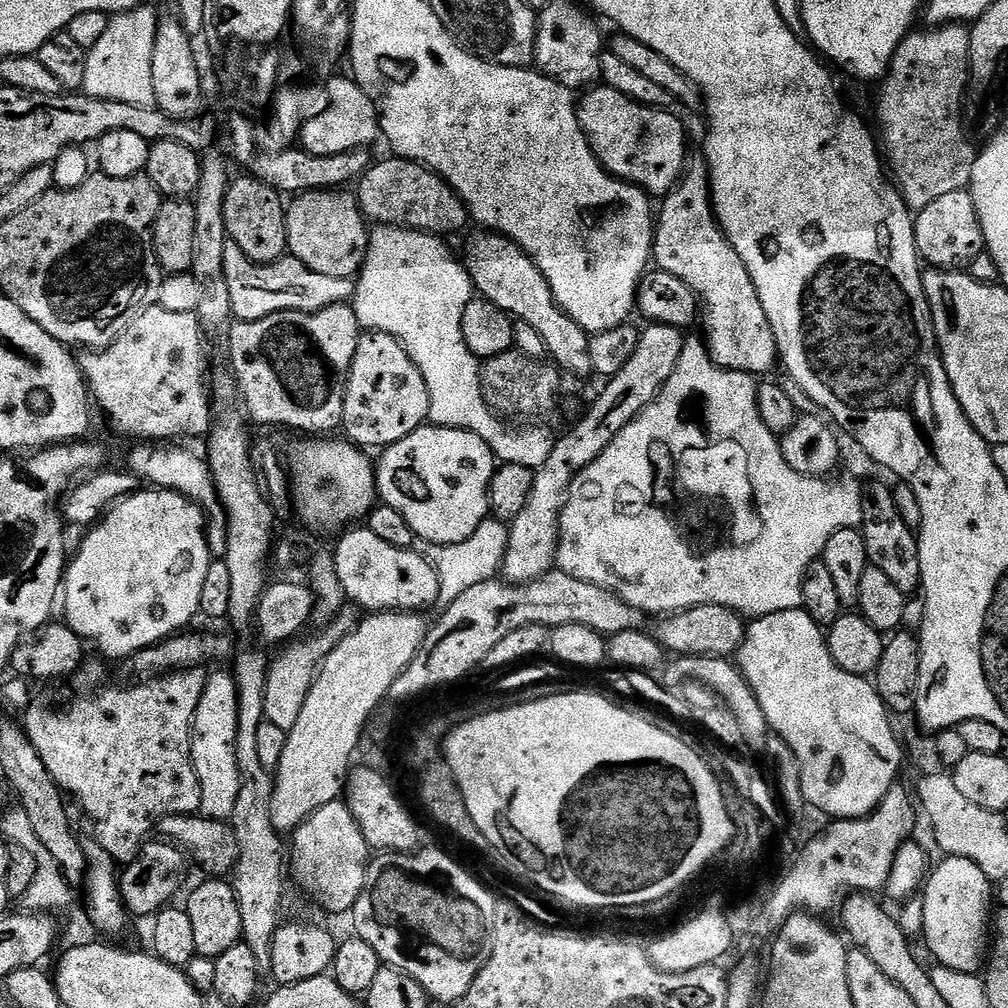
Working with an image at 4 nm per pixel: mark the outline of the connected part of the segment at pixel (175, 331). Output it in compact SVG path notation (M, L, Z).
M153 306L148 308L142 314L138 314L138 318L134 318L134 322L130 322L130 326L124 331L113 344L103 350L88 350L79 357L78 363L80 373L84 376L84 382L88 386L91 399L94 401L95 407L105 412L112 419L112 424L124 436L136 440L132 442L176 442L180 435L184 436L201 436L207 437L214 427L214 415L212 416L212 404L208 401L208 352L204 349L205 329L196 314L170 314L170 310Z

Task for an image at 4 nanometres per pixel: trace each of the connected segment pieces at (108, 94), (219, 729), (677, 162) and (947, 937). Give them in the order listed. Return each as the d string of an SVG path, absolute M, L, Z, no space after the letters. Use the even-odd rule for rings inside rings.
M147 6L134 8L130 12L121 12L113 15L106 26L106 34L102 34L98 46L88 49L88 61L86 62L86 78L83 91L94 98L113 100L114 102L130 102L134 106L153 106L154 81L150 75L150 62L154 54L154 34L158 12Z
M213 671L202 690L202 702L198 702L192 723L192 761L200 779L200 812L211 820L231 821L234 802L238 802L237 728L236 679L227 671Z
M592 86L579 97L576 113L588 145L611 176L627 180L656 198L676 185L689 152L684 145L684 124L672 110L639 104L607 86Z
M947 856L941 861L929 873L922 890L922 930L926 946L939 965L976 974L985 965L990 948L994 886L969 859Z

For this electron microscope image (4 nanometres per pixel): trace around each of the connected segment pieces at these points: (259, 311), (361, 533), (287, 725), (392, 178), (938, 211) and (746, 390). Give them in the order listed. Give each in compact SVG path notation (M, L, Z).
M232 240L226 242L226 286L230 286L232 314L237 321L261 320L279 312L317 312L326 306L351 301L354 284L346 278L326 278L326 274L314 274L302 262L285 254L272 264L256 264Z
M356 526L345 531L339 537L340 540L334 547L334 566L338 570L338 582L342 582L342 590L349 601L352 600L368 614L378 612L415 612L423 613L423 608L431 604L439 605L440 587L438 586L438 574L434 574L434 566L425 562L412 548L395 548L390 542L382 542L366 526Z
M341 611L336 619L325 627L328 629L320 636L298 646L289 645L290 648L280 655L277 661L274 660L269 665L267 686L264 689L263 698L263 712L267 723L279 726L284 731L292 729L297 724L302 706L305 705L306 696L312 689L320 665L323 664L325 657L335 650L342 639L353 631L358 622L357 616L355 617L348 611Z
M377 159L355 185L354 195L360 201L360 209L364 211L369 221L380 226L394 224L399 228L414 228L418 232L427 232L441 238L449 238L448 236L462 231L467 224L470 224L470 213L460 201L460 195L438 173L431 172L423 164L415 164L412 160L391 159Z
M971 191L945 194L930 202L926 210L915 213L916 250L921 261L936 270L967 270L974 258L985 251L984 235L978 214L974 210Z
M697 338L685 339L682 346L682 358L678 358L678 366L674 366L674 374L662 386L662 390L610 442L603 454L590 466L586 466L572 481L572 491L568 494L566 506L560 512L560 541L556 551L556 563L559 571L570 574L579 580L590 582L594 586L609 588L630 606L634 606L641 614L663 617L673 612L686 612L699 604L726 606L740 613L745 618L759 618L778 614L786 610L794 610L802 605L802 582L804 575L815 560L821 559L826 542L830 542L830 534L840 528L859 528L862 522L862 502L864 488L856 480L836 480L832 485L824 478L800 476L782 458L780 440L762 422L762 414L758 410L757 377L749 372L735 372L718 366L712 360L705 341Z

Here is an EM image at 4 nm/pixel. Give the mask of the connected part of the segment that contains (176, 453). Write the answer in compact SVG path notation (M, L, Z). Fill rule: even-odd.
M136 446L128 456L127 467L133 476L140 477L141 481L150 483L160 490L178 492L181 496L191 500L192 503L200 505L206 513L206 531L208 533L208 545L213 557L224 556L224 551L228 545L228 520L224 517L224 507L220 505L220 500L216 497L216 487L212 481L212 471L207 463L200 460L192 452L187 452L180 446Z

